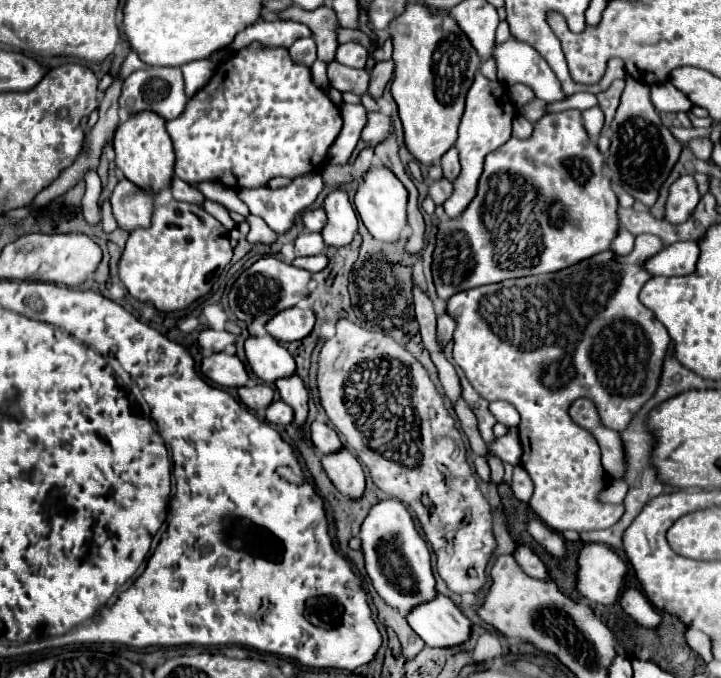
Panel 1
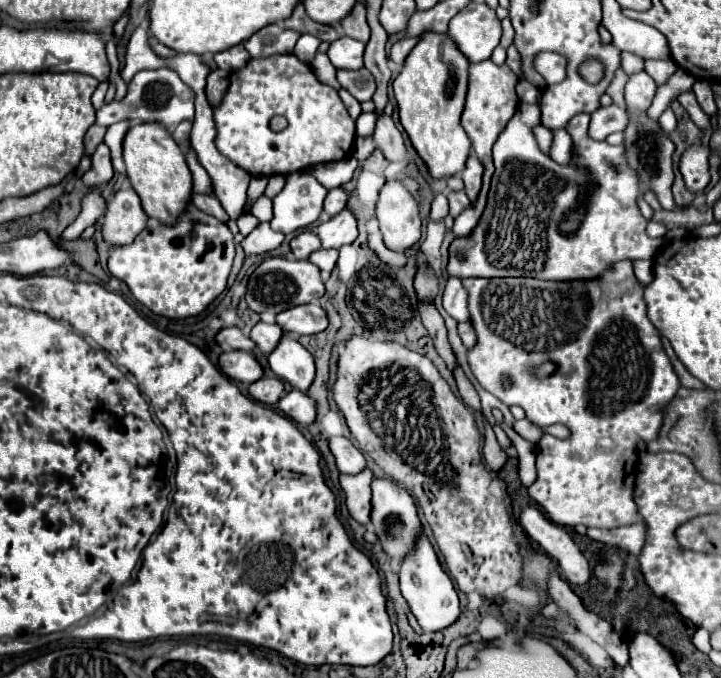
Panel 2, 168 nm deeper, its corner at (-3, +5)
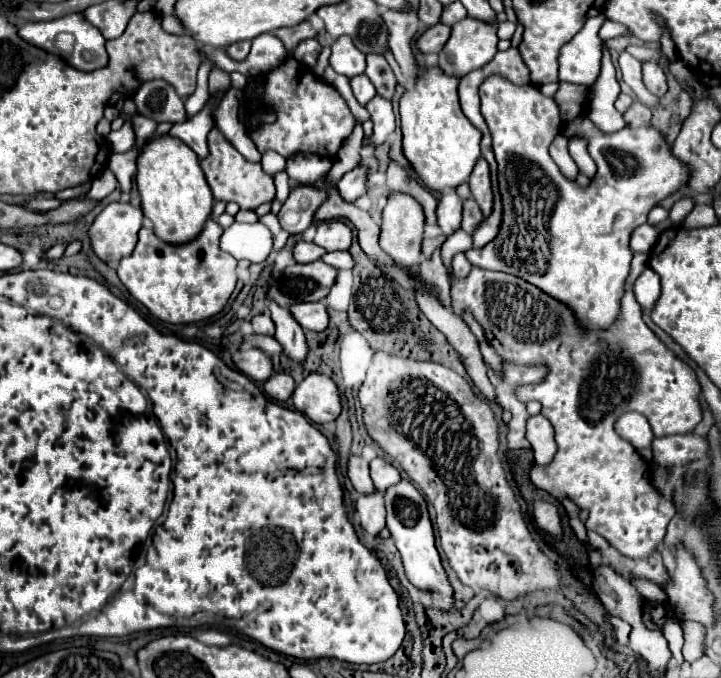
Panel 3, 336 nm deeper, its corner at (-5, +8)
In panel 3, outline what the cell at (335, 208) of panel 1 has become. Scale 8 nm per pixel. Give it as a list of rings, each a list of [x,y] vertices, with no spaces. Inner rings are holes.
[[[325,220],[319,222],[313,242],[323,246],[327,252],[335,252],[335,250],[349,250],[351,240],[353,230],[347,224],[343,224],[341,220]]]

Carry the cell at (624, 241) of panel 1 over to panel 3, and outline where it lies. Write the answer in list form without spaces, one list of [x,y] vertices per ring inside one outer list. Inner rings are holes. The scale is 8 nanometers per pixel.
[[[645,268],[645,272],[635,280],[633,292],[643,310],[649,310],[659,298],[659,274],[651,268]]]

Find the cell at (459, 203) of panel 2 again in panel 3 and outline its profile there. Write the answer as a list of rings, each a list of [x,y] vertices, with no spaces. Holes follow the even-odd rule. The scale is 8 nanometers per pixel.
[[[467,198],[467,200],[463,200],[463,220],[461,220],[461,228],[465,230],[465,232],[473,232],[475,230],[475,226],[483,220],[483,214],[481,214],[481,210],[479,210],[479,206],[475,204],[475,200],[471,202],[473,198]]]

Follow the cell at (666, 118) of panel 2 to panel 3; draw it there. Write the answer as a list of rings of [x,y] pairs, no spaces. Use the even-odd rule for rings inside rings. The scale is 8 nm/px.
[[[627,50],[619,54],[619,66],[621,66],[621,72],[623,72],[623,80],[631,86],[631,90],[637,94],[639,102],[655,108],[659,104],[659,100],[647,92],[647,88],[643,86],[641,82],[641,62],[637,58],[633,58]]]

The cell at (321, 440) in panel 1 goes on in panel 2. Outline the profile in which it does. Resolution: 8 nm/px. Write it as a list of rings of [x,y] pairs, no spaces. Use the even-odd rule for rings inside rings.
[[[331,437],[329,447],[331,447],[333,455],[335,455],[339,473],[357,475],[357,473],[361,473],[365,469],[363,453],[347,437]]]

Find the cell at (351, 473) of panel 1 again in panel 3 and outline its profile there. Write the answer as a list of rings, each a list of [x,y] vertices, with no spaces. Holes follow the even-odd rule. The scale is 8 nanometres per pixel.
[[[373,492],[373,494],[361,494],[355,502],[355,508],[361,518],[361,526],[377,536],[379,530],[385,528],[385,504],[383,504],[383,494]]]

